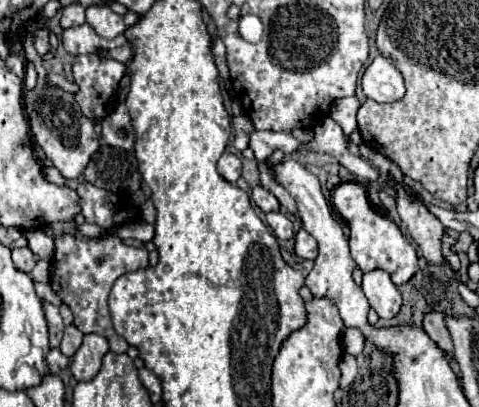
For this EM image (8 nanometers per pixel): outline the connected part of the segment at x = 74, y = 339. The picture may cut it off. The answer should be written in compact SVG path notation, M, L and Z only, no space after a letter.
M66 326L64 328L64 338L62 338L62 344L60 344L60 350L62 350L62 354L64 356L68 356L68 358L72 358L74 356L74 352L80 348L80 344L82 344L82 332L78 332L78 328L74 328L74 326Z

